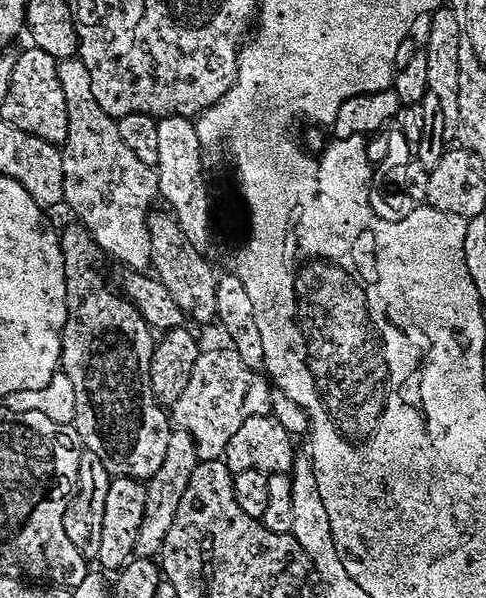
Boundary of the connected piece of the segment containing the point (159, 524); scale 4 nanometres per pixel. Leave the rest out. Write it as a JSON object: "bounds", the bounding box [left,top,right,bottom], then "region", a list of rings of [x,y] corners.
{"bounds":[133,428,198,559],"region":[[[176,428],[170,429],[163,464],[159,464],[155,476],[151,476],[145,482],[143,524],[139,524],[139,536],[135,536],[133,549],[136,557],[156,559],[160,555],[165,533],[171,528],[171,520],[175,520],[175,508],[179,508],[179,500],[183,500],[187,480],[191,480],[191,472],[195,472],[198,461],[197,445],[189,433]]]}

